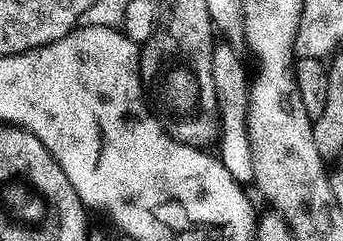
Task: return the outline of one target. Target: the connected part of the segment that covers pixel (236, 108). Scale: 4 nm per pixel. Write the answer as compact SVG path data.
M226 41L216 42L213 49L213 89L217 89L219 106L219 138L217 158L229 169L231 176L240 185L253 180L253 153L249 149L247 132L247 110L249 109L249 67L243 64L236 48Z

